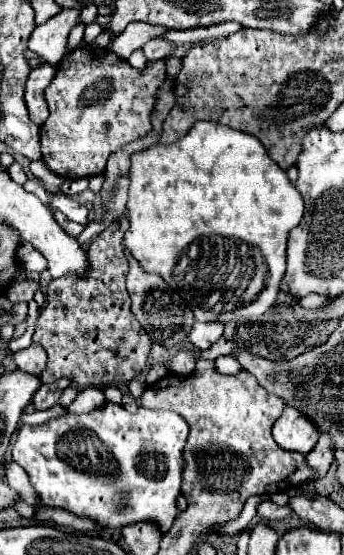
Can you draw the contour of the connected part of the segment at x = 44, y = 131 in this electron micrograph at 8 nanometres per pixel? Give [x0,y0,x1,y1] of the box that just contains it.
[40,45,166,179]

